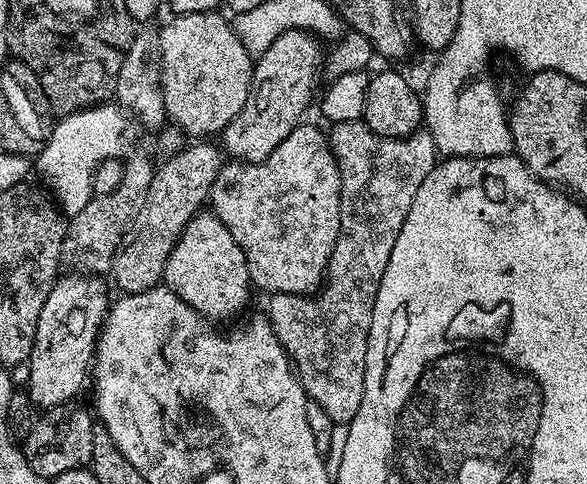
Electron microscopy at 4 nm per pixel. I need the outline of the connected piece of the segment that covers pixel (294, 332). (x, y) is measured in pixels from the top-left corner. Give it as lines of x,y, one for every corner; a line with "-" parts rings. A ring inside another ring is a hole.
362,120
335,122
329,129
330,153
340,172
340,232
328,273
317,296
269,295
268,317
278,343
294,363
307,399
322,406
334,424
348,424
356,416
364,392
369,309
404,216
408,216
424,176
436,165
436,151
432,136
425,132
408,138
381,138

